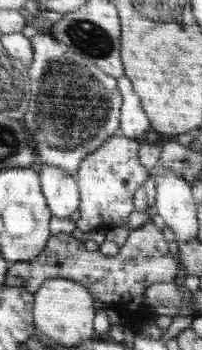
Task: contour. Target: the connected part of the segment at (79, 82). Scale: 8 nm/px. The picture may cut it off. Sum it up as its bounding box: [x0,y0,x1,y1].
[22,33,122,177]

